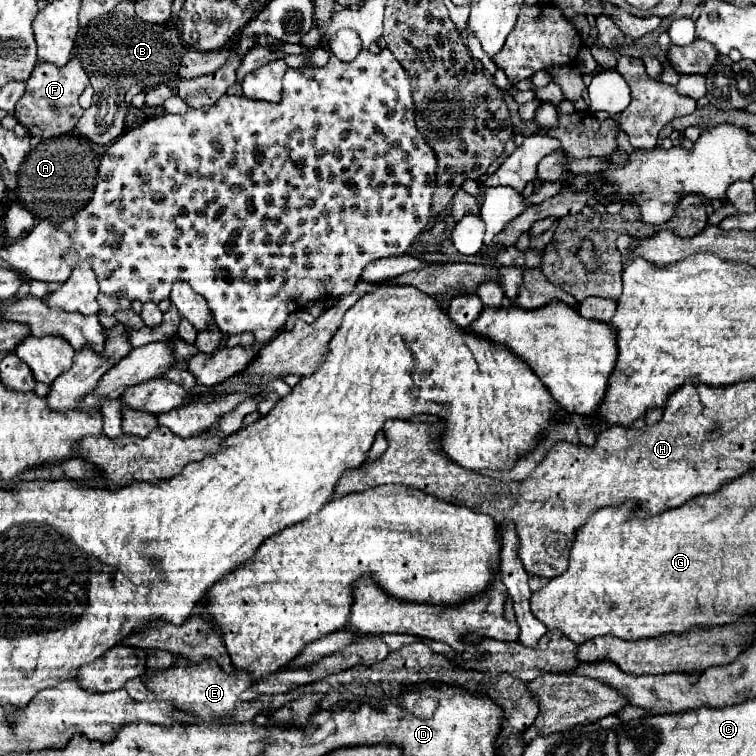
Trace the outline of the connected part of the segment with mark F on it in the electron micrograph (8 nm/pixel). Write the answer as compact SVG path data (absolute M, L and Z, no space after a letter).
M71 58L63 68L57 68L55 64L37 64L31 78L27 80L27 90L19 104L15 106L15 118L29 130L31 136L39 136L45 132L47 138L67 134L75 128L77 120L83 114L83 108L79 106L77 98L87 88L89 76L81 68L77 58Z

